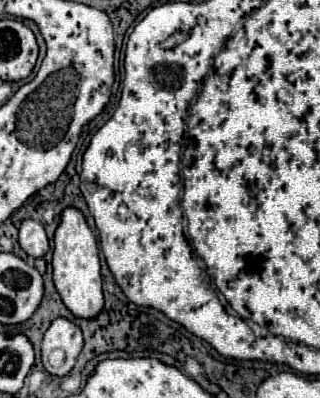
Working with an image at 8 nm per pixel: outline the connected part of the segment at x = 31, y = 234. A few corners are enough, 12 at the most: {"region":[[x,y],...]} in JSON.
{"region":[[22,222],[18,242],[32,258],[50,250],[44,226]]}

